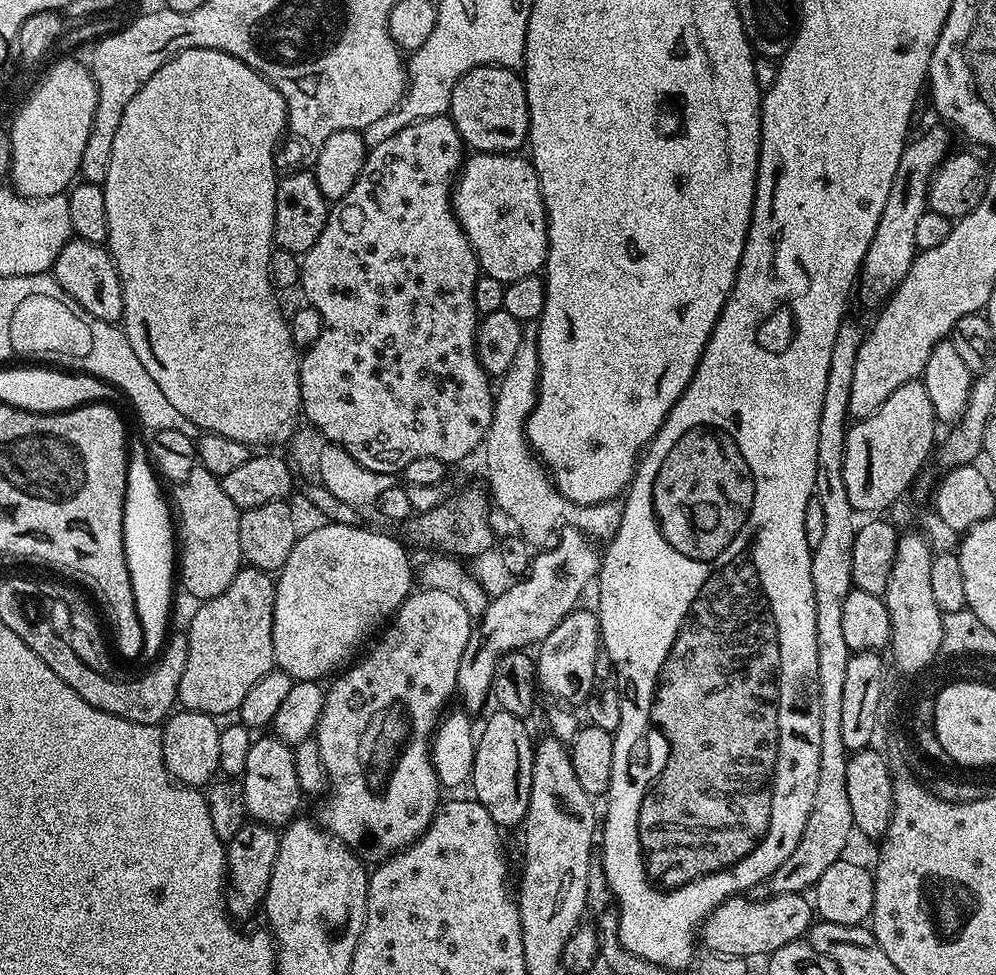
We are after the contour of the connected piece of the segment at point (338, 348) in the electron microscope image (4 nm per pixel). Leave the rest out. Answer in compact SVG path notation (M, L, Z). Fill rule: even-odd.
M445 114L442 116L435 116L434 118L426 118L425 120L416 120L410 126L406 126L402 130L398 130L398 134L394 134L394 138L386 138L386 142L382 142L377 148L371 149L365 155L364 165L358 174L358 178L354 182L352 189L346 193L342 199L335 201L331 205L328 213L328 221L322 230L322 234L318 234L318 242L314 242L314 246L310 246L310 250L303 253L300 260L300 276L303 279L305 286L305 298L310 305L311 311L316 311L318 317L318 334L316 346L311 347L312 355L308 356L308 360L303 363L304 374L300 378L300 407L303 415L306 417L307 423L312 425L324 436L325 440L333 444L340 445L346 450L346 454L350 454L350 458L354 458L362 466L366 466L366 470L374 470L375 472L382 472L385 474L403 473L404 468L410 462L414 462L414 458L438 458L445 462L451 460L464 460L472 451L479 449L484 442L484 435L488 432L488 427L492 421L492 402L494 399L494 388L490 383L490 377L484 368L478 362L476 357L476 326L478 323L478 313L474 306L474 282L478 275L478 265L476 263L476 251L470 246L468 236L464 232L464 228L456 220L456 215L452 209L452 189L456 183L457 175L466 159L466 145L464 139L458 134L458 130L454 126L451 116Z

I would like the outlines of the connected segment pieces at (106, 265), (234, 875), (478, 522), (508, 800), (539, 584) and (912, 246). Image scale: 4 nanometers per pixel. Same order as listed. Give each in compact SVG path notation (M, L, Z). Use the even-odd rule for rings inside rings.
M73 238L53 262L51 275L56 277L58 286L94 318L116 324L123 317L124 295L120 275L107 247Z
M245 822L242 830L226 844L226 911L237 921L248 920L264 903L264 895L270 886L270 874L274 870L274 858L278 858L280 838L277 829L259 822Z
M466 488L450 498L445 497L438 506L419 513L409 525L413 540L442 554L453 554L458 558L472 558L486 553L495 545L496 537L490 526L490 500L487 493L478 488Z
M499 710L493 711L493 716L489 718L484 724L484 729L479 729L476 737L476 753L474 754L474 766L472 767L472 778L470 781L470 789L472 788L471 795L476 799L482 806L486 806L486 814L490 814L490 818L494 818L494 822L502 830L508 830L515 826L523 825L524 815L526 810L530 806L530 786L532 785L532 753L534 751L534 736L528 733L528 728L521 717L510 714L509 712L501 712Z
M565 525L557 535L556 541L546 549L543 549L537 557L536 555L531 559L529 563L529 569L526 575L519 577L516 581L513 581L512 585L510 585L504 592L500 593L497 597L494 596L488 603L487 610L483 613L481 617L479 617L478 623L475 625L473 632L470 636L470 641L466 644L466 648L462 652L462 659L459 662L458 666L458 678L456 679L456 687L457 687L457 695L459 700L461 699L463 704L461 704L469 713L476 714L476 711L483 708L485 702L489 701L492 689L493 676L496 673L496 668L500 664L501 658L510 652L521 651L527 648L530 648L530 645L536 646L539 645L541 641L543 641L546 637L549 636L551 630L554 630L555 626L558 626L558 622L562 620L562 618L569 615L571 611L573 611L579 605L579 598L582 592L585 590L588 583L593 583L593 580L597 577L600 568L600 561L602 559L602 552L597 544L597 541L590 536L586 536L584 532L578 531L577 528L570 527Z
M939 127L922 133L916 141L913 139L904 145L898 170L894 170L894 182L890 182L890 194L886 198L882 218L878 218L878 230L874 230L874 238L866 250L864 264L860 268L858 296L860 292L861 298L868 304L883 305L896 291L902 278L906 278L910 266L917 258L915 235L918 220L929 209L928 186L936 175L937 168L948 159L948 147L952 144L953 133L947 127Z

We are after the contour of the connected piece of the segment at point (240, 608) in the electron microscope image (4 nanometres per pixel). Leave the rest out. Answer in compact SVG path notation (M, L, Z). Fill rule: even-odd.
M244 566L225 592L197 607L200 609L186 627L188 657L178 697L181 709L204 712L213 718L221 718L227 712L235 713L250 686L273 671L276 662L272 637L275 597L275 579L260 568Z

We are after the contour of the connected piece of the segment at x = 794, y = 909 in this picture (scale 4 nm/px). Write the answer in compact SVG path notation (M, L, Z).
M782 892L769 895L769 897L769 900L752 901L747 900L749 898L747 895L741 894L731 896L729 900L718 905L704 919L704 923L698 929L698 936L703 947L707 951L717 952L718 954L734 954L745 958L753 958L752 956L767 958L771 956L774 950L778 950L778 946L786 946L786 942L801 939L814 923L814 908L809 897L798 892Z

